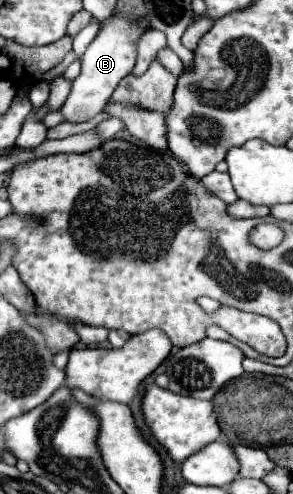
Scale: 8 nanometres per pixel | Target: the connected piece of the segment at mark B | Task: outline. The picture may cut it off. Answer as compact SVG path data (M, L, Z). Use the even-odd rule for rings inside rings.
M112 16L112 20L106 20L106 26L98 32L94 42L88 46L86 54L82 56L82 72L72 82L72 92L60 108L64 122L80 124L80 122L88 122L90 118L100 114L104 110L104 104L112 96L114 88L118 86L118 82L124 76L128 76L128 72L134 68L136 40L144 32L146 24L144 22L140 26L132 26L132 24L134 22L128 16Z

